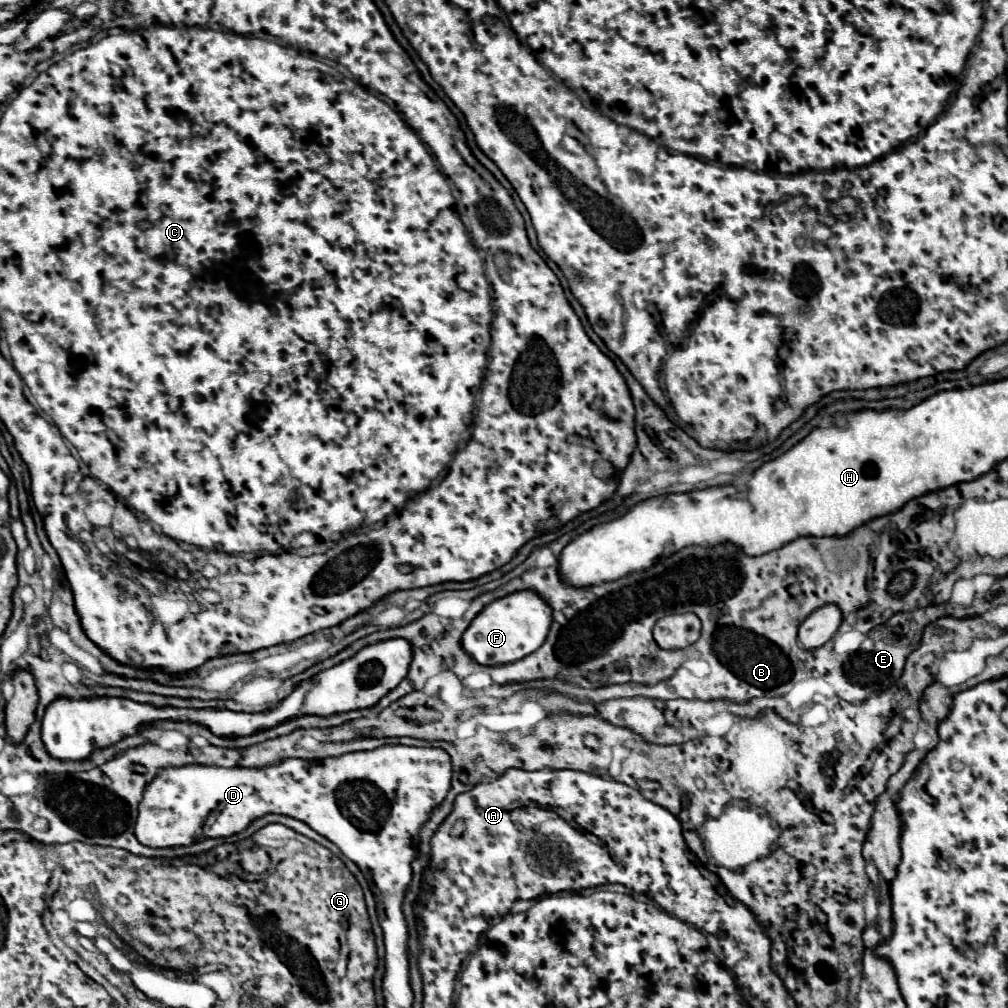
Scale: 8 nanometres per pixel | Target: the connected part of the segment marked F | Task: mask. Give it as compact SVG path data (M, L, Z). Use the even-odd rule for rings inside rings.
M530 590L514 592L510 596L494 600L472 620L472 624L462 636L462 648L464 652L468 652L468 656L472 656L472 660L484 666L512 664L532 654L544 644L550 624L552 610L538 594Z

